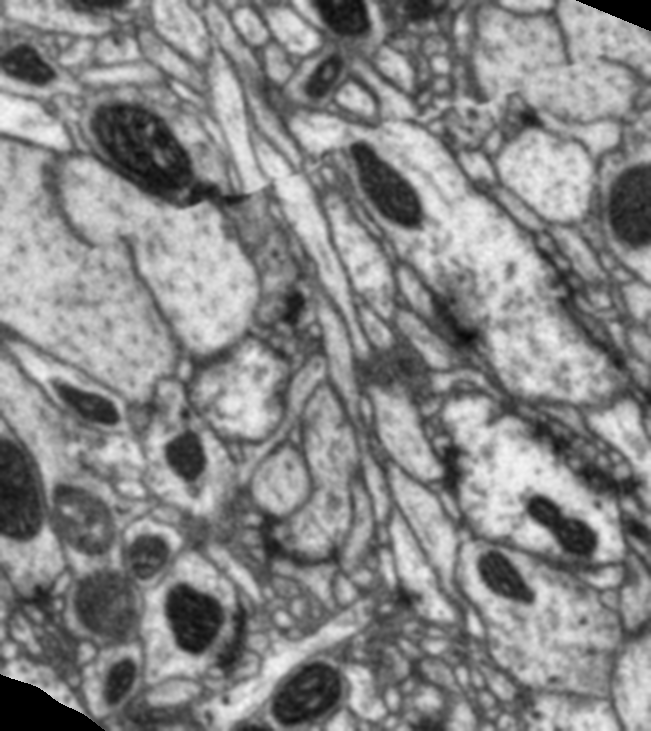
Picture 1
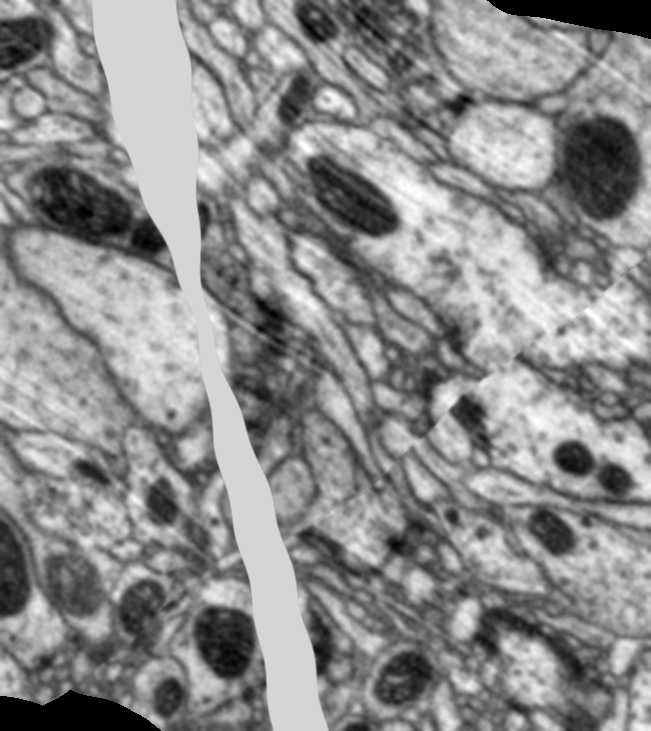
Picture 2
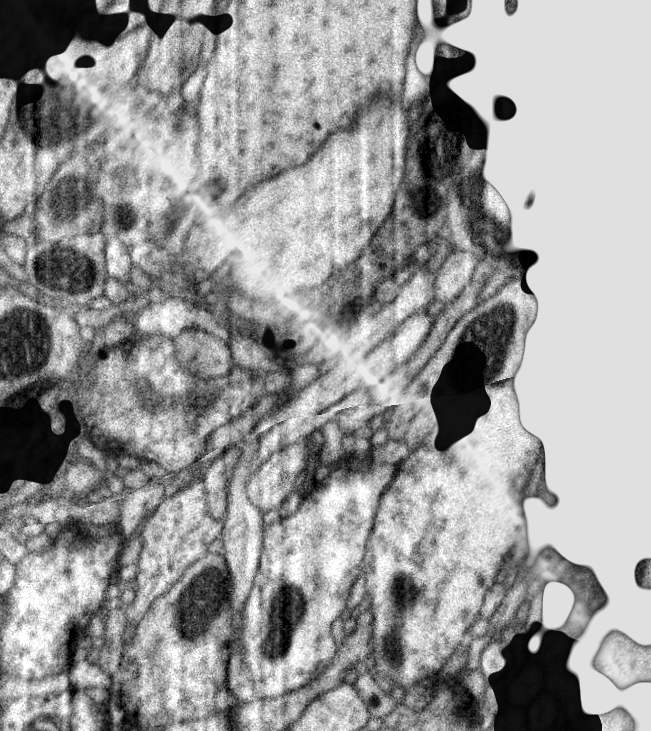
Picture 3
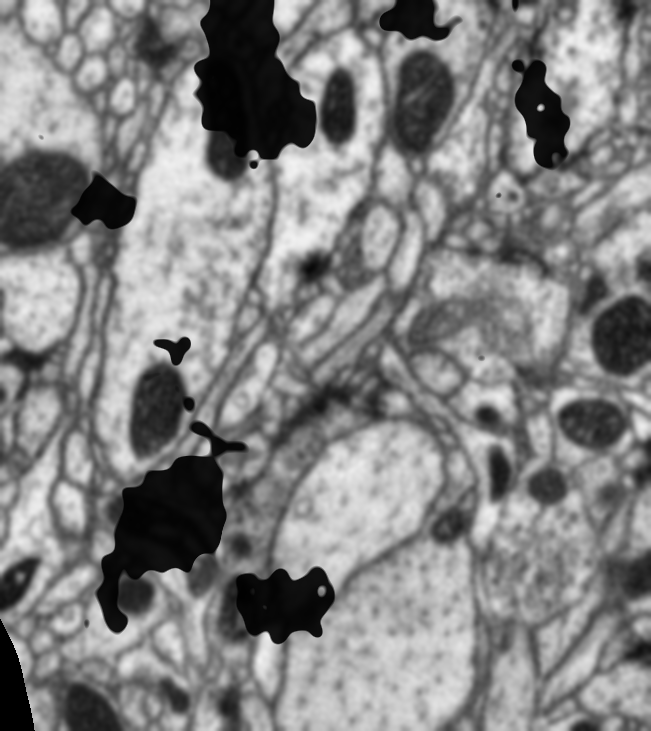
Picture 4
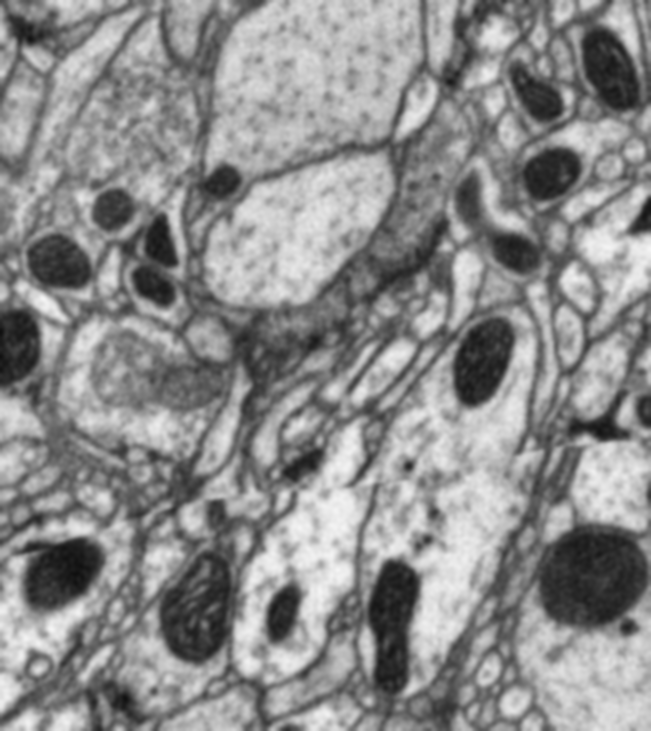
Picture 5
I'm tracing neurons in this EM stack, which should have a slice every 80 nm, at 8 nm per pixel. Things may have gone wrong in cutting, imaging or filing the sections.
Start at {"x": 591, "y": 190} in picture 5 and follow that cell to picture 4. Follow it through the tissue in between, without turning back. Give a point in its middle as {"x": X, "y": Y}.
{"x": 68, "y": 587}

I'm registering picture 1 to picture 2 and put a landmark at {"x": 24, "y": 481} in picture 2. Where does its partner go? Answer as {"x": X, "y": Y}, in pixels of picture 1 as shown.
{"x": 44, "y": 410}

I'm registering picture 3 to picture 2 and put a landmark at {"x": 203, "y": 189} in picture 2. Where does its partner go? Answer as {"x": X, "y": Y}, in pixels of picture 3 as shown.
{"x": 459, "y": 199}

